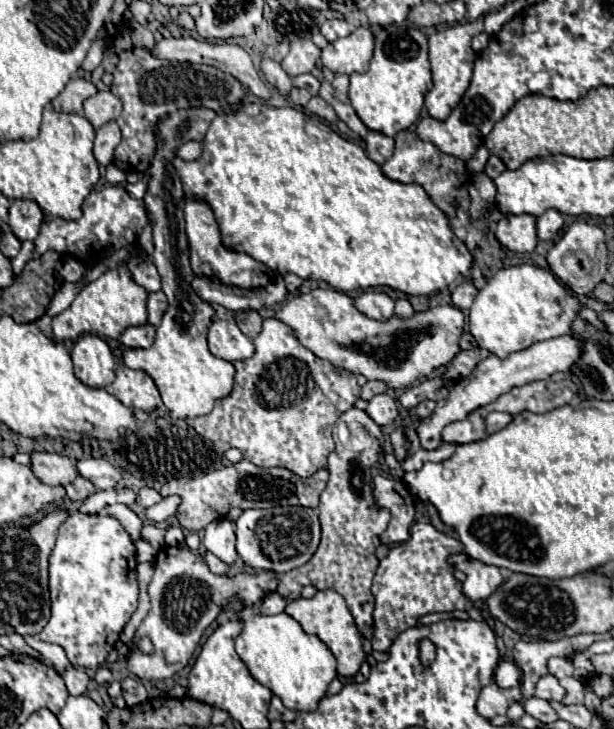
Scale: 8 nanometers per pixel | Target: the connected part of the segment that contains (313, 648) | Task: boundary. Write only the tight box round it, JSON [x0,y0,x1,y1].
[235,607,337,711]

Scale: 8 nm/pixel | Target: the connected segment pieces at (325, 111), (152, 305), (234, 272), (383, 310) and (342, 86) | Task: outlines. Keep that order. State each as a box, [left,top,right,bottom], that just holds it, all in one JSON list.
[[305,97,337,123],[147,291,167,325],[185,199,273,289],[353,291,393,321],[331,75,349,103]]

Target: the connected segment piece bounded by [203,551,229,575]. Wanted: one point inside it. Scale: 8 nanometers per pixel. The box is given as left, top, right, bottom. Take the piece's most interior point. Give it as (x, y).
(213, 563)

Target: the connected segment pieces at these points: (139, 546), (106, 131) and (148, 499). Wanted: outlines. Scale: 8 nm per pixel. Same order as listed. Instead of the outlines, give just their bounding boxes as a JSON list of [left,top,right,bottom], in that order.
[[135,539,157,563],[93,121,121,165],[139,487,161,507]]

